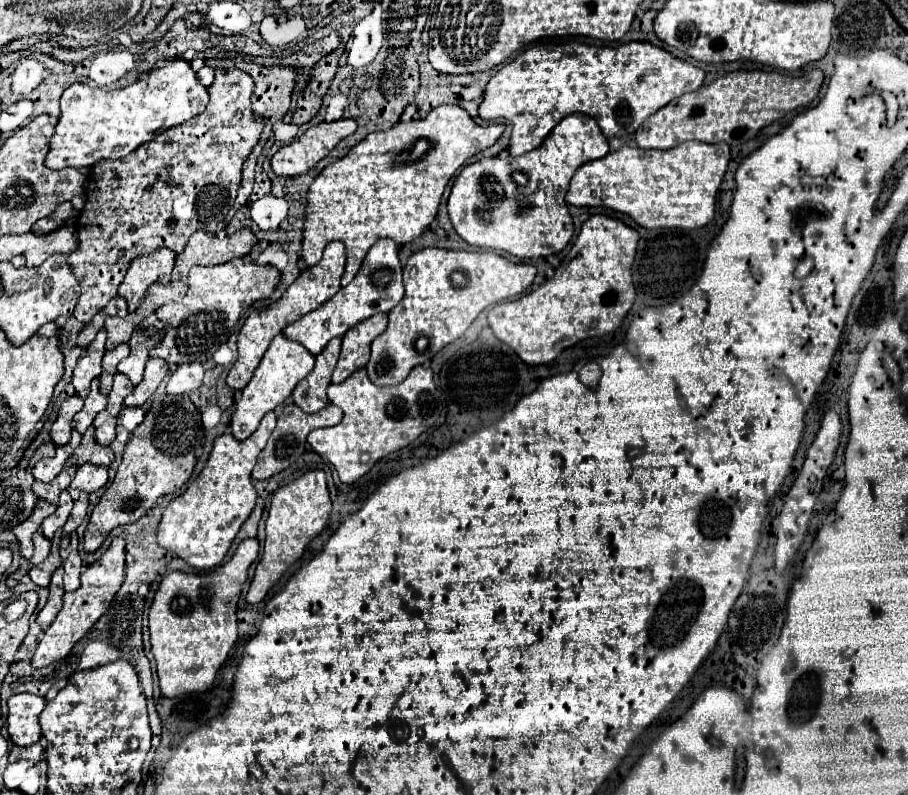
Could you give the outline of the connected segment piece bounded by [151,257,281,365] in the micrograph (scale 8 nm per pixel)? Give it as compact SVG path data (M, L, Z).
M243 257L231 259L221 265L193 267L189 271L189 291L179 303L165 303L157 309L157 317L165 325L165 337L161 345L151 351L151 357L161 357L169 365L207 361L213 353L229 339L229 333L237 325L241 311L255 301L267 299L275 285L279 283L281 273L273 265L257 265L245 261Z

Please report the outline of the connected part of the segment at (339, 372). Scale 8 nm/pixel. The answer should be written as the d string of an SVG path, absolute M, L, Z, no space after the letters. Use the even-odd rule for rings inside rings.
M377 313L371 319L355 325L353 329L349 329L345 333L341 355L339 355L339 363L337 363L337 367L333 371L333 377L331 377L333 383L341 383L353 371L357 371L357 369L367 365L371 341L379 333L383 333L385 327L387 327L387 315L385 313Z

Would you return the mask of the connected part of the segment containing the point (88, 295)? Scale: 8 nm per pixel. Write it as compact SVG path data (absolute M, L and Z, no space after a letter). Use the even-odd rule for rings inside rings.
M217 69L209 105L201 115L169 131L157 133L157 139L143 143L141 147L137 147L137 151L133 151L133 155L127 155L125 159L101 159L101 163L95 163L91 167L91 175L97 181L87 181L85 207L81 209L75 225L79 245L67 257L81 285L81 297L73 311L73 315L79 321L89 323L117 295L117 289L125 279L129 263L135 257L161 247L181 253L195 231L217 231L227 211L235 203L237 187L241 183L243 161L251 155L263 131L265 121L253 115L251 97L253 79L249 73L241 69Z

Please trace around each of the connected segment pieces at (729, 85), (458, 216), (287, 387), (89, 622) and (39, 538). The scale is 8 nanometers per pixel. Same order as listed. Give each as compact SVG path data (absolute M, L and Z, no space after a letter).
M815 69L813 79L789 77L789 75L781 75L775 71L733 71L729 75L715 79L713 83L703 85L701 89L697 89L693 93L685 93L685 95L677 97L675 101L667 103L665 107L661 107L657 113L653 113L649 119L645 119L641 123L641 127L635 133L635 139L637 139L637 145L643 149L671 149L671 147L685 143L685 141L691 141L691 139L697 139L703 143L725 141L727 145L741 145L741 143L753 139L759 129L773 123L781 115L785 115L797 107L809 105L817 97L821 83L823 83L821 69Z
M573 113L565 117L559 125L555 125L553 131L537 149L521 157L507 157L507 159L483 157L471 165L465 165L455 179L447 201L451 223L459 233L459 237L473 247L507 251L519 259L549 257L553 253L559 253L573 237L573 219L565 203L569 181L577 167L581 167L587 161L601 159L607 153L609 153L607 137L601 133L597 121L589 115Z
M279 333L269 349L265 351L259 367L255 369L249 385L241 391L241 399L235 401L235 411L233 411L233 417L231 417L231 429L233 429L233 437L243 441L247 439L261 423L263 415L267 411L273 411L279 403L283 403L291 391L295 389L295 385L309 373L313 371L313 365L315 365L315 355L309 353L303 345L299 345L297 341L291 341L291 339L285 339L283 333Z
M113 537L109 549L91 565L85 567L81 573L81 587L73 593L63 595L63 609L55 617L55 621L49 625L49 629L43 633L43 639L39 641L31 665L33 667L47 667L55 661L61 661L73 645L95 625L95 621L107 611L113 595L121 587L125 577L125 541L121 537Z
M35 531L33 533L33 543L35 543L35 551L33 551L33 557L29 559L31 565L39 565L47 555L49 555L49 539L41 533L41 531Z

